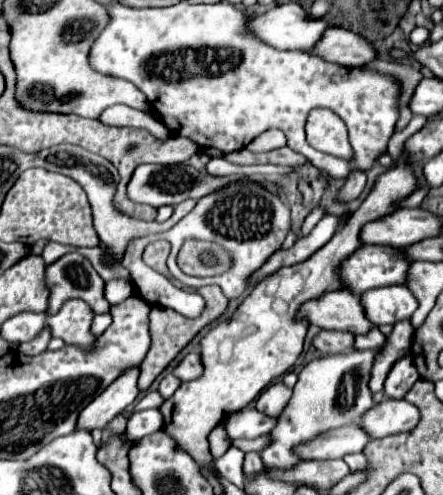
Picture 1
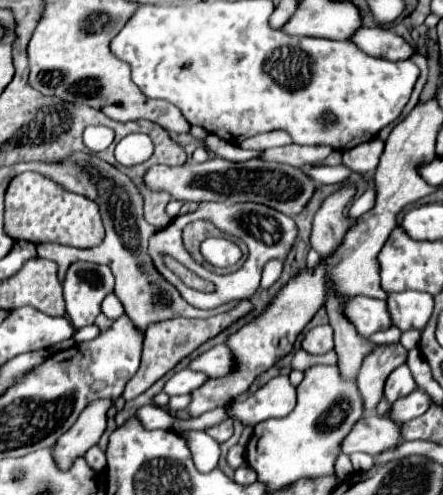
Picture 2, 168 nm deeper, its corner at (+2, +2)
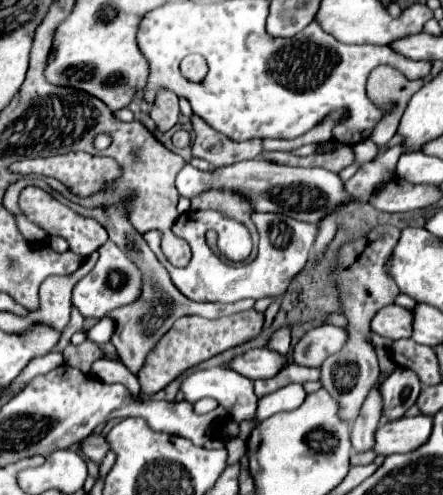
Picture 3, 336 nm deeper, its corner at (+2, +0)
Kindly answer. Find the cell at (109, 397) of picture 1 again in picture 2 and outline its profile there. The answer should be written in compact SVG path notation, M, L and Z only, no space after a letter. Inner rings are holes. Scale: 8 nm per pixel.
M105 400L91 402L91 406L83 410L77 422L57 440L53 446L53 460L59 470L69 470L77 458L85 456L85 452L99 442L107 424L105 414L111 406L113 402Z

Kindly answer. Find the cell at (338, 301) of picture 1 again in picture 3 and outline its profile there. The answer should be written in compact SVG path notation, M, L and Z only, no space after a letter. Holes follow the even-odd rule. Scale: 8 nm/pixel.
M389 304L387 308L381 308L373 320L371 320L371 330L377 332L379 336L391 338L391 340L401 340L411 336L411 310L401 308L397 304Z

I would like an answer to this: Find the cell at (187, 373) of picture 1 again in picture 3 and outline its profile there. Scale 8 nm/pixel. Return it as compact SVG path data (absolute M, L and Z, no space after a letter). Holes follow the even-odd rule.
M261 348L261 350L247 350L245 354L235 356L229 364L225 364L225 368L241 372L241 376L247 376L249 380L257 380L275 376L285 364L287 364L285 356Z

